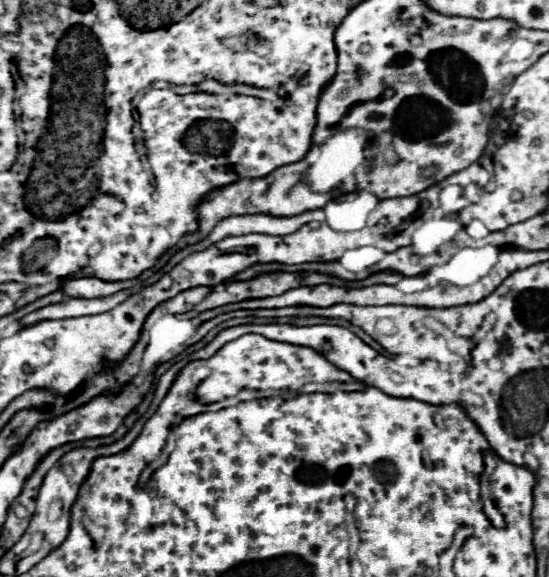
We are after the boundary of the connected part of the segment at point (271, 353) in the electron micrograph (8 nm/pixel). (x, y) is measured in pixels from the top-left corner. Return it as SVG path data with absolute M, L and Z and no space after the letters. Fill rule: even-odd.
M244 334L238 340L224 344L214 356L208 360L200 360L200 364L208 366L212 372L206 380L202 380L190 396L202 404L218 402L247 388L248 390L279 390L296 392L306 382L350 382L353 381L348 372L330 364L320 352L294 346L286 342L268 340L260 334Z

